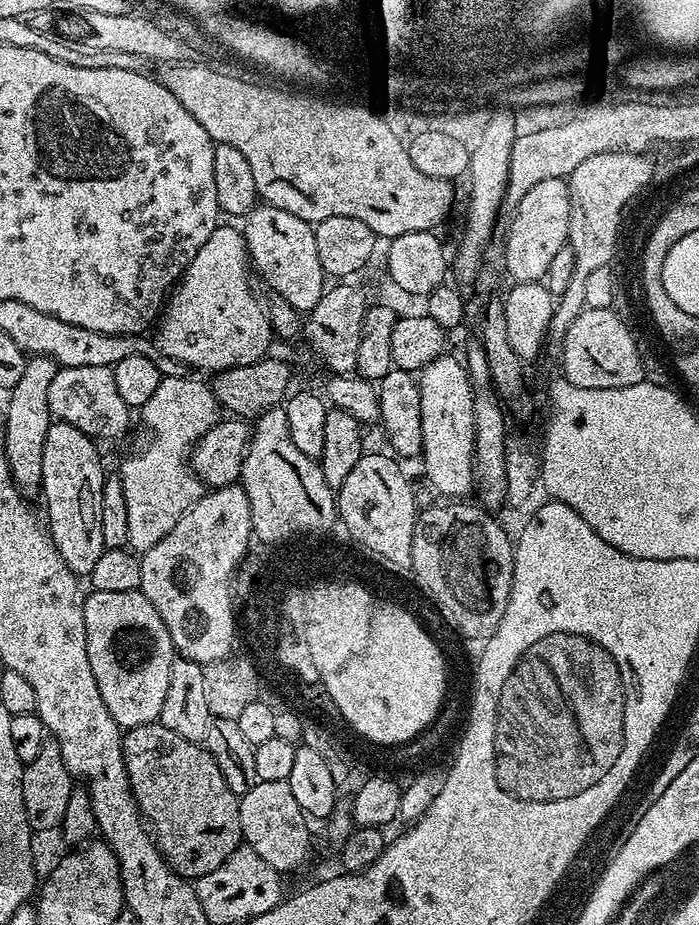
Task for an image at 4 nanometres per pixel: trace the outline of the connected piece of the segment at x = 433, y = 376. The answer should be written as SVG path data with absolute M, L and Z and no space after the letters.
M451 354L434 358L418 373L420 385L420 417L422 418L422 461L424 472L436 492L441 492L444 498L464 498L474 488L476 478L476 439L474 438L474 398L476 393L472 387L472 379L468 377L467 367L460 364Z

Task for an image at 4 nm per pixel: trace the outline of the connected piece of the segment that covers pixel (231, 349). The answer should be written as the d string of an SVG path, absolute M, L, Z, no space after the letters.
M221 223L202 242L202 250L194 254L167 297L154 332L162 354L208 374L258 363L267 357L268 347L274 343L273 328L261 298L252 293L248 272L250 261L243 231Z

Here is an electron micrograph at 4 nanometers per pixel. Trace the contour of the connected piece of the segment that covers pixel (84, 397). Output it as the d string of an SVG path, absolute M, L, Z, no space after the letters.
M106 366L57 367L54 382L50 382L48 405L56 420L66 422L82 430L82 434L101 441L112 440L128 428L130 410L118 395L118 386L114 382L111 368Z

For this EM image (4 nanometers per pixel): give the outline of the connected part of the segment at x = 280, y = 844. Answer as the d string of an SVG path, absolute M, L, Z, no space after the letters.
M287 780L278 782L262 782L256 785L245 796L239 797L240 802L240 835L243 843L262 858L262 862L270 862L274 870L281 874L292 872L304 864L308 856L308 847L312 840L308 837L309 817L298 806Z

